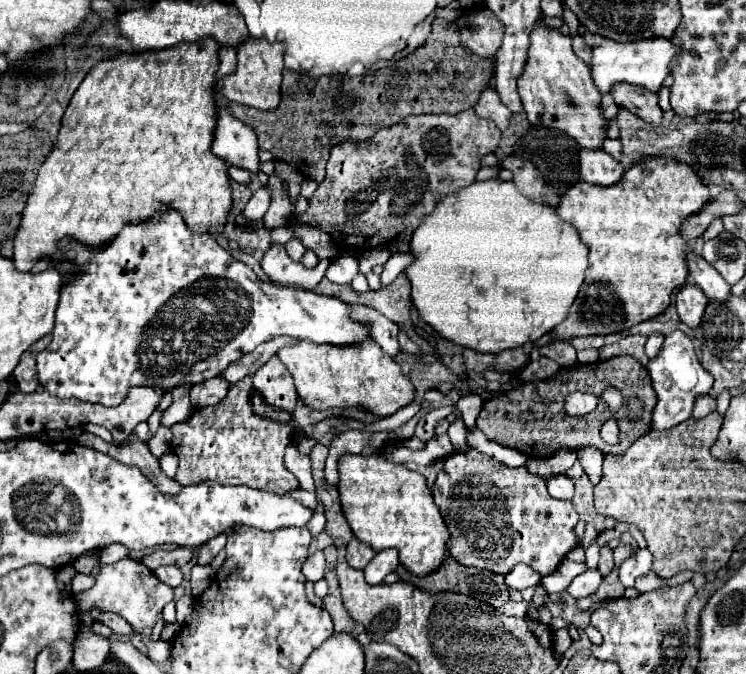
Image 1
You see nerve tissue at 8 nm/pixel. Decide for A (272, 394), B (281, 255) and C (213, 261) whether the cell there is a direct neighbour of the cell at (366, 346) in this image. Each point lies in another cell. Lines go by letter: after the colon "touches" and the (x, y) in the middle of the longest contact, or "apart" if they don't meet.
A: touches (290, 375)
B: apart
C: touches (332, 343)

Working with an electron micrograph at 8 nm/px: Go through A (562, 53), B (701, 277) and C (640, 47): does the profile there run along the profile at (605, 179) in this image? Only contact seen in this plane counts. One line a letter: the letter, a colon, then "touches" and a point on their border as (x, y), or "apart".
A: touches (590, 148)
B: apart
C: apart

